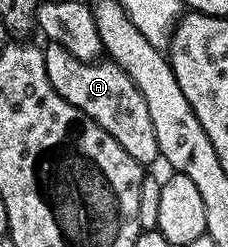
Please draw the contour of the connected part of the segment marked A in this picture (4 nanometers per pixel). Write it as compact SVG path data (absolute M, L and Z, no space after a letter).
M47 42L42 51L49 84L57 88L57 96L61 96L61 100L69 100L73 108L85 112L85 116L105 128L105 132L109 132L109 136L113 136L113 140L117 140L117 144L121 144L133 160L144 164L160 161L157 135L153 132L149 108L145 108L145 96L141 96L137 84L133 84L131 77L117 63L110 60L79 60L73 52L65 52L65 48L56 42Z

